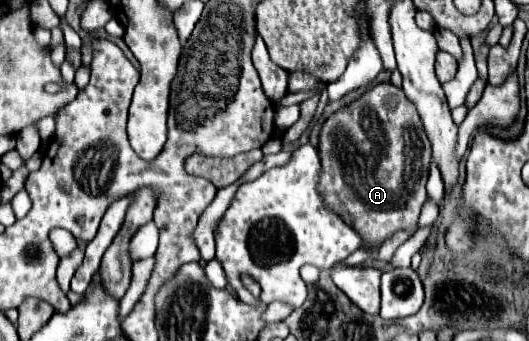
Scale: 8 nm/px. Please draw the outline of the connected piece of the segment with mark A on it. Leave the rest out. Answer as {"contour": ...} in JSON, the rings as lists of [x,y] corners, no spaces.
{"contour":[[[392,82],[374,84],[358,100],[334,112],[320,128],[318,154],[322,160],[322,172],[318,180],[318,192],[324,198],[324,204],[330,212],[338,214],[350,228],[362,234],[362,246],[378,250],[380,244],[392,238],[400,230],[416,232],[418,216],[426,196],[428,166],[432,158],[430,140],[422,128],[422,120],[416,112],[416,106],[406,98],[404,90]]]}

